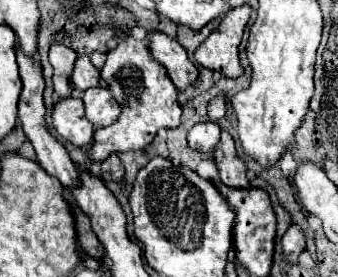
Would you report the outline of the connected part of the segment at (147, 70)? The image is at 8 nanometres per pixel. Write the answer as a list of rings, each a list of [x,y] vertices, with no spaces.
[[[123,34],[119,44],[107,52],[107,60],[101,68],[101,78],[109,84],[113,98],[121,104],[121,118],[107,126],[97,128],[89,156],[93,162],[103,162],[113,152],[143,150],[149,146],[159,128],[177,128],[181,124],[181,106],[177,102],[177,90],[167,70],[151,56],[147,40],[135,40]]]

